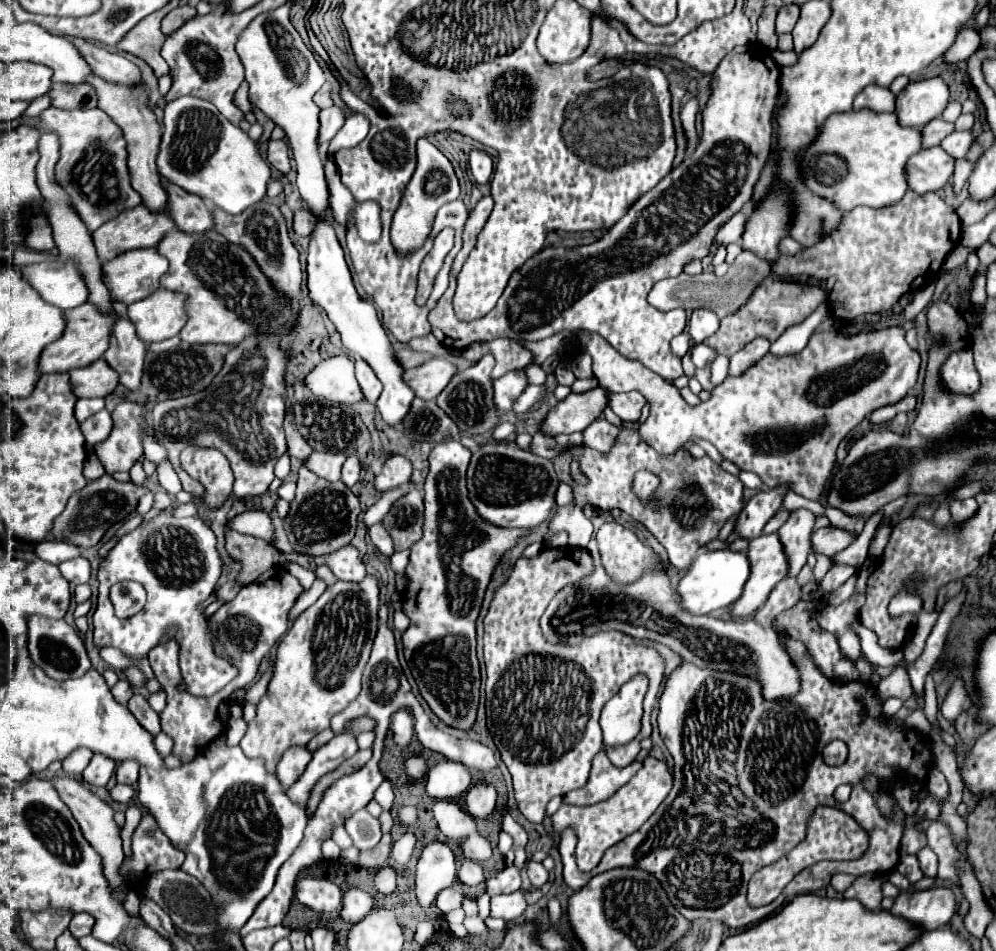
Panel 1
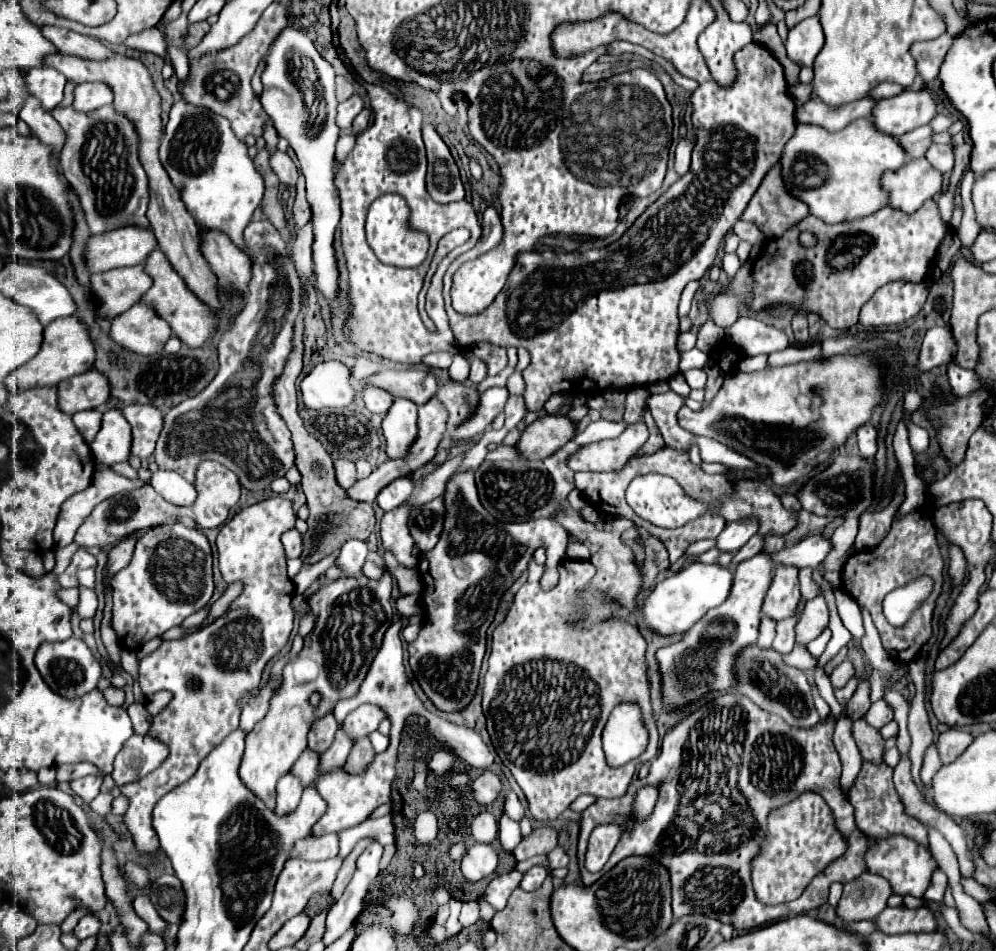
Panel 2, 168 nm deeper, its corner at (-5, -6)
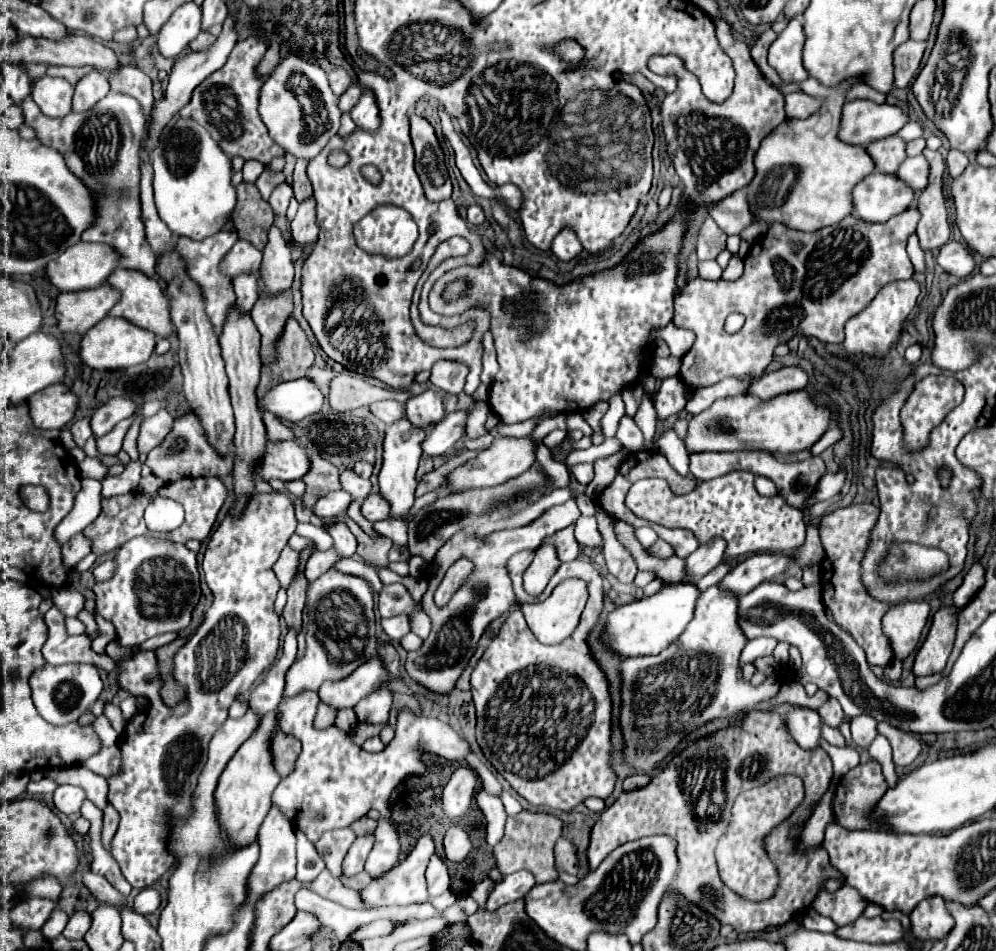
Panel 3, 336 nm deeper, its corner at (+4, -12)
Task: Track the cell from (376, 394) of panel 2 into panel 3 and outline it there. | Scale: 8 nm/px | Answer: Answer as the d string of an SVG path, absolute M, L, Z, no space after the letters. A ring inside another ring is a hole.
M382 400L382 402L374 402L368 406L372 416L376 416L378 420L382 420L384 424L392 424L394 420L400 420L404 416L404 408L396 402L396 400Z

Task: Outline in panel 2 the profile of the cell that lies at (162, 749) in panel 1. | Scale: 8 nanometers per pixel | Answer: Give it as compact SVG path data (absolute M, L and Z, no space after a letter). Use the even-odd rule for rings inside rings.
M133 734L119 750L113 762L113 780L117 786L135 782L153 772L167 758L167 746L155 738Z

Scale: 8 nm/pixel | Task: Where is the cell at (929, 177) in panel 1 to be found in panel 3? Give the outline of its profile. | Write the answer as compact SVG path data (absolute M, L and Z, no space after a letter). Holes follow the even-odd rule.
M874 172L854 188L854 214L866 222L886 222L914 202L914 190L894 174Z

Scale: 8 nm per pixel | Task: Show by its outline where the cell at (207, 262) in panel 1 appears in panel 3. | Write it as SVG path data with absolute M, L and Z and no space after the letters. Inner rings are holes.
M118 268L118 270L112 272L108 282L122 292L122 298L110 310L110 316L122 316L122 318L130 320L132 324L142 326L142 328L146 328L146 330L150 330L150 332L154 332L156 336L162 336L162 338L170 338L174 334L174 324L172 324L172 316L170 316L170 302L168 302L158 280L146 276L140 270Z

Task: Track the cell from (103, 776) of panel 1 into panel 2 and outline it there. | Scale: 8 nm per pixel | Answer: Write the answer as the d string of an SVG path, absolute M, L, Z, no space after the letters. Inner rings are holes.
M85 776L85 778L77 778L77 780L71 780L71 790L83 798L83 802L91 802L97 794L99 794L99 788L101 788L101 782L97 776Z

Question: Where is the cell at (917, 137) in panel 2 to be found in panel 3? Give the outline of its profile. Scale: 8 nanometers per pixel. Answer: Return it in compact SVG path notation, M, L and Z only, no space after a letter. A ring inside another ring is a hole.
M888 136L884 140L876 140L868 144L866 150L874 158L876 168L882 174L894 174L906 160L906 142L900 136Z

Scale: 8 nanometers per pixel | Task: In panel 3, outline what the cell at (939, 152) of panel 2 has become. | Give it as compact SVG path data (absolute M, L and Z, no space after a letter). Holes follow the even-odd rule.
M914 156L914 158L906 158L902 162L902 168L898 168L896 172L898 178L902 178L906 184L910 184L914 188L914 192L922 192L928 184L928 176L930 176L930 164L924 156Z

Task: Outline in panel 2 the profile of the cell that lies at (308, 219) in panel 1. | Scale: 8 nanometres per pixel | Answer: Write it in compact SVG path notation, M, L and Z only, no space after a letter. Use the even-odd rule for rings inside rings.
M299 176L299 182L297 182L297 196L295 196L295 204L293 204L293 218L295 218L295 224L297 226L303 226L311 220L311 206L305 198L305 178Z

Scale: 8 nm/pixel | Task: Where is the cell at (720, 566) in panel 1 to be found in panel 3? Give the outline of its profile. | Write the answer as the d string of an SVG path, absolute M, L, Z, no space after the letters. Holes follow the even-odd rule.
M672 582L660 588L656 594L634 600L610 612L606 622L606 642L618 654L630 656L644 656L644 654L660 654L668 648L678 636L686 630L688 622L692 620L696 602L700 598L700 590L692 582Z

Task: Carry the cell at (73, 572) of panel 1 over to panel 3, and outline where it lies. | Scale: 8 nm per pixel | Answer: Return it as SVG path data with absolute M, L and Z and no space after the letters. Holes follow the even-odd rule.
M78 534L74 536L68 544L64 544L62 548L62 558L64 558L64 564L68 568L76 568L76 564L86 556L90 554L90 542L86 540L86 536Z

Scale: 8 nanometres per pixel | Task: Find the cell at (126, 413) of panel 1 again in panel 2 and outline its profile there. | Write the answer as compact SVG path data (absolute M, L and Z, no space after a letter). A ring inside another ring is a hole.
M125 406L123 408L123 416L127 418L127 422L133 428L133 446L131 446L131 454L139 456L139 458L149 458L155 450L155 442L163 430L163 416L165 412L161 412L155 406Z

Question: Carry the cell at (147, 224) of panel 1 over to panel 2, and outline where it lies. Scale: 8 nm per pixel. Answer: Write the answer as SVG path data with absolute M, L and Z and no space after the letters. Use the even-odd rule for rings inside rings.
M125 226L99 236L89 236L83 254L89 274L99 274L115 268L143 264L155 246L157 240L151 230Z

